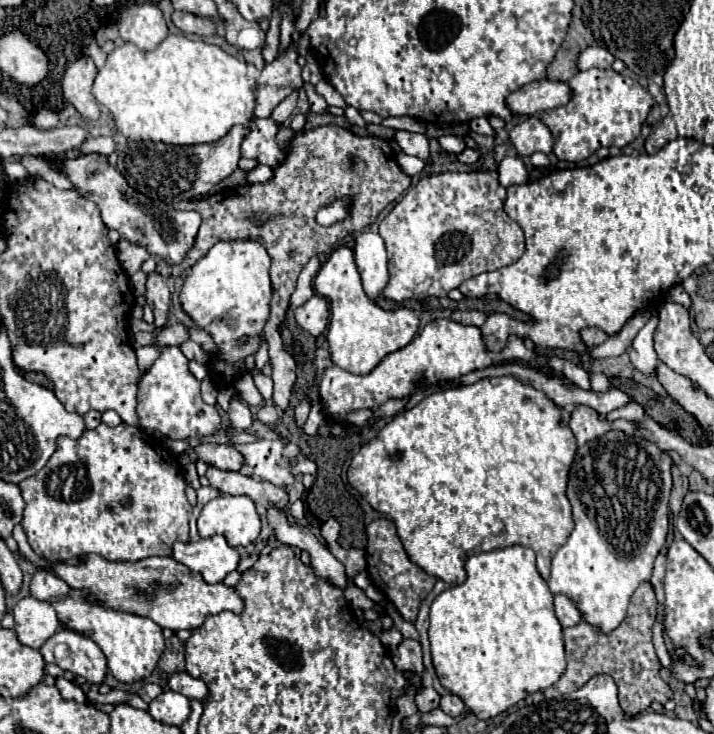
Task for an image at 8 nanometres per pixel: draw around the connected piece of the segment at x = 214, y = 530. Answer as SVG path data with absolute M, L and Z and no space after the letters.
M218 496L210 500L198 518L202 538L224 534L230 546L248 546L260 534L260 518L248 496Z

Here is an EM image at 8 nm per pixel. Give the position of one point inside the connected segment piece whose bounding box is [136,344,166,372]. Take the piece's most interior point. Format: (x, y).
(146, 356)

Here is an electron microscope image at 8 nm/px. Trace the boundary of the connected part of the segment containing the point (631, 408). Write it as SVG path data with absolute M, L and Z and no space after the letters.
M628 402L626 406L616 408L614 412L610 412L610 414L606 416L606 420L608 420L608 422L614 422L614 420L618 420L618 418L624 418L624 420L642 420L644 416L646 416L646 414L644 414L644 408L642 408L640 404Z

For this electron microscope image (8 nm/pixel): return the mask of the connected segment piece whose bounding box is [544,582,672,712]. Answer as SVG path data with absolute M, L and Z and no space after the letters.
M642 582L630 598L628 614L624 622L610 632L610 636L600 636L598 628L590 628L590 624L580 622L578 626L564 630L564 646L566 646L566 672L562 678L544 694L548 698L558 694L568 694L572 688L580 688L596 674L610 674L618 686L618 698L624 712L646 712L652 702L664 704L672 698L672 690L660 678L660 660L652 646L652 626L656 622L658 600L654 596L654 588L650 582Z

